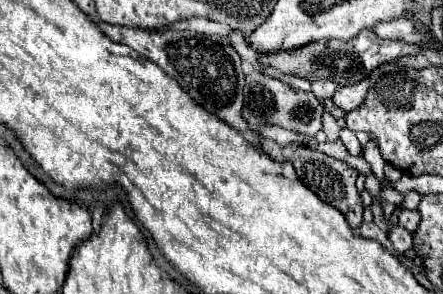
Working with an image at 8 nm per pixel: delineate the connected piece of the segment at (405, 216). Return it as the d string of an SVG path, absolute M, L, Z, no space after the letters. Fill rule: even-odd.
M401 209L401 213L399 213L399 225L401 227L405 227L409 233L413 233L415 227L417 227L417 223L419 223L419 213L417 211Z

